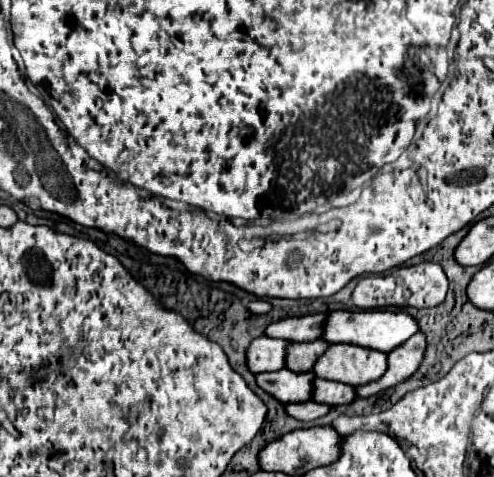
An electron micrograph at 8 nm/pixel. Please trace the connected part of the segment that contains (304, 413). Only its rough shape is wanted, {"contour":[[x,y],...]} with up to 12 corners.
{"contour":[[317,401],[289,403],[287,415],[315,421],[327,415],[329,405]]}

